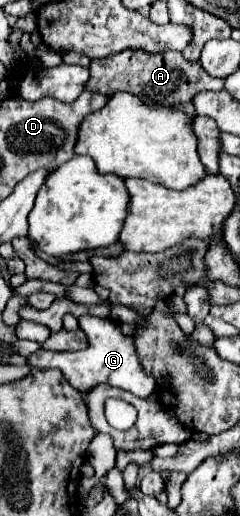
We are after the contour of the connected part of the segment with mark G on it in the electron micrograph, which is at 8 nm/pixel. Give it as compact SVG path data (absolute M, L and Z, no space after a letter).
M82 315L80 327L90 341L88 349L74 351L74 353L56 353L56 351L40 349L28 357L28 365L30 367L52 367L52 369L64 371L64 377L68 379L68 383L82 395L86 395L100 383L126 389L140 399L146 399L148 395L152 395L152 391L156 391L156 381L150 375L146 375L146 371L142 371L132 337L124 337L116 321L100 319L94 315Z

